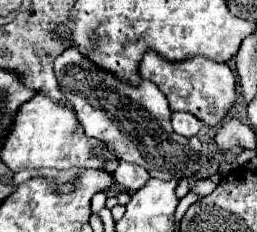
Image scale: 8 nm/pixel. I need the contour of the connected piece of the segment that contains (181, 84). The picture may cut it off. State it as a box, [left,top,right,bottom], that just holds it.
[140,50,236,126]

